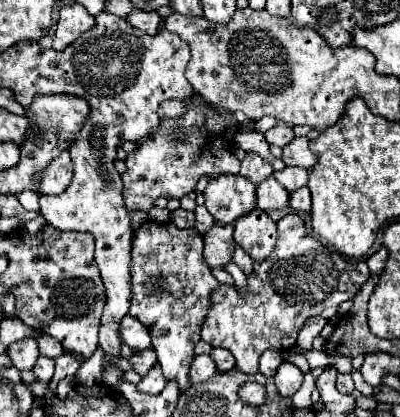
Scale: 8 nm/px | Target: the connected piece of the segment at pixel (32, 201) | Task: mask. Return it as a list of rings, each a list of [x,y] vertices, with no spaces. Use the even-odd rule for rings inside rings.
[[[23,191],[21,195],[17,195],[17,199],[21,201],[21,205],[29,211],[39,211],[39,195],[37,193],[31,193],[31,191]]]

